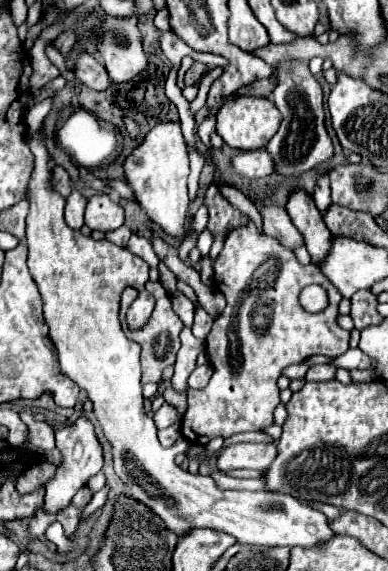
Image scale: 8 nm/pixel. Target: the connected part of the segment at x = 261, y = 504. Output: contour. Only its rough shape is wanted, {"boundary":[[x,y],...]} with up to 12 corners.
{"boundary":[[31,134],[29,272],[61,372],[129,494],[171,532],[313,548],[327,516],[219,490],[157,438],[119,298],[149,266],[63,220]]}

